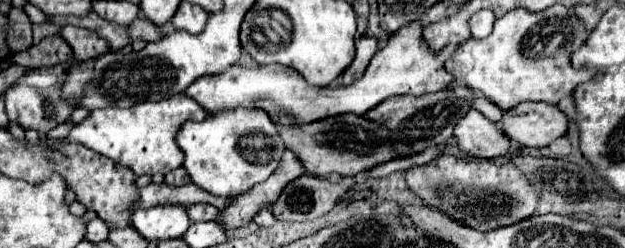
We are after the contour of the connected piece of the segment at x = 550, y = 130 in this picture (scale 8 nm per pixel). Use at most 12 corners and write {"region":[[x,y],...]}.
{"region":[[548,103],[508,109],[498,121],[522,147],[548,147],[568,129]]}

